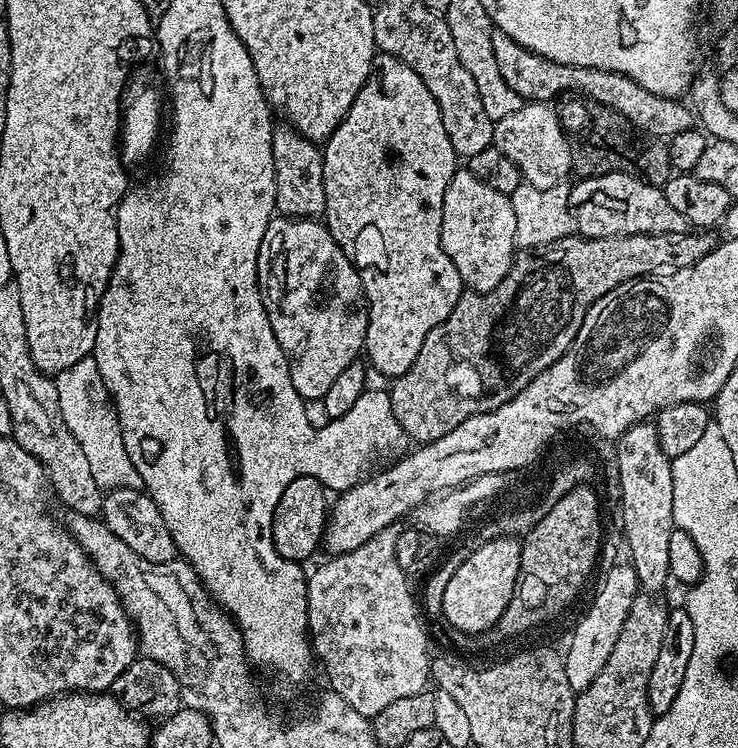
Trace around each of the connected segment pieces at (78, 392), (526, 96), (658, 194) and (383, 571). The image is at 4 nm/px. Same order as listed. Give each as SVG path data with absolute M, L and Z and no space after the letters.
M95 355L82 358L82 362L74 362L74 366L55 373L54 379L62 422L66 422L70 434L78 438L78 446L82 446L82 454L86 454L90 471L94 473L94 482L98 482L102 490L140 488L140 475L134 462L130 462L130 454L126 454L116 407L112 405L106 382L102 382Z
M499 30L493 31L492 41L498 71L502 73L502 78L506 78L510 90L514 90L514 94L518 94L526 102L552 102L555 96L575 94L586 100L602 102L602 106L610 106L610 110L622 114L622 118L626 118L626 122L630 122L640 132L648 132L661 138L671 138L674 134L682 134L682 130L690 130L694 126L694 112L687 103L671 96L650 94L646 86L638 86L638 82L634 82L634 78L626 74L547 60L526 50L526 46L514 42L510 34Z
M615 172L601 176L586 176L575 182L577 184L571 185L568 191L568 204L572 208L572 223L579 235L590 238L610 238L611 236L633 236L634 234L657 236L663 232L682 234L689 231L690 225L686 222L686 218L682 218L682 214L678 214L678 210L674 210L674 206L670 206L670 202L666 202L663 187L641 180L639 176Z
M395 527L382 530L370 542L362 542L358 550L325 559L325 564L308 576L308 631L315 659L324 663L331 691L346 698L358 714L369 718L386 710L397 698L410 698L410 694L423 692L430 684L428 632L420 621L417 597L412 597L408 585L410 577L398 566L397 535Z

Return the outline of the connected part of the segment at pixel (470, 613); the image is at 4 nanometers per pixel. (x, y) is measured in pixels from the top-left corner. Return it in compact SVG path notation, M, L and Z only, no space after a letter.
M499 536L486 542L486 546L478 546L478 550L474 550L474 554L470 554L470 558L466 558L458 570L454 570L446 585L441 608L443 619L448 619L450 627L465 632L469 638L475 638L502 618L502 610L510 606L520 573L520 546L519 539Z

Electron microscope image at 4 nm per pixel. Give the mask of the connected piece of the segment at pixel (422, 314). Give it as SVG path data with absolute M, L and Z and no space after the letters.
M383 54L377 55L371 74L366 78L362 90L358 90L354 98L354 106L350 106L346 118L334 130L334 134L328 137L322 151L324 189L326 190L324 216L328 232L334 238L334 242L338 242L338 246L350 258L352 265L356 267L360 284L364 287L364 299L368 309L368 329L364 335L364 352L369 360L367 363L373 369L376 367L382 375L388 376L387 378L401 376L406 374L406 370L410 370L414 358L418 358L418 350L422 350L422 342L426 342L426 334L430 334L434 326L444 322L462 295L458 270L446 254L446 250L442 250L442 202L446 198L446 186L450 186L450 178L458 170L456 151L454 146L450 146L450 134L446 134L446 126L442 126L440 107L438 102L434 102L434 94L426 90L426 82L422 82L422 78L418 78L418 74L414 74L414 70L406 66L406 62Z

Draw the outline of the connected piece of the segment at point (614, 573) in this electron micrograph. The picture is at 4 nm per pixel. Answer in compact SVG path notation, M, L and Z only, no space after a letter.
M616 564L600 580L600 589L592 600L592 605L584 612L584 617L576 624L572 632L572 641L568 644L568 652L563 653L566 679L573 690L583 690L598 678L602 666L606 666L606 658L610 658L610 650L614 650L614 642L618 642L618 633L622 630L622 622L626 622L626 614L630 614L630 606L641 591L640 577L637 569L628 564Z

